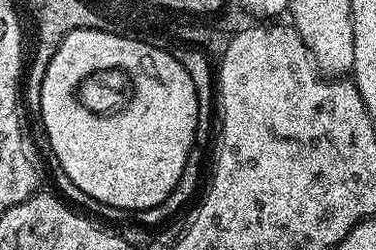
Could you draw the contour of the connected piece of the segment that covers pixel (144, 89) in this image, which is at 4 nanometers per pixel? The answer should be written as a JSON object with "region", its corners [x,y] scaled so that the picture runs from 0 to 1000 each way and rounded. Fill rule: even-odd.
{"region":[[[194,120],[184,144],[149,192],[128,272],[117,288],[117,336],[106,368],[106,432],[112,436],[106,484],[122,516],[122,536],[133,548],[133,600],[144,612],[152,676],[176,692],[181,720],[213,752],[245,800],[266,800],[311,840],[338,848],[364,848],[391,840],[407,824],[423,824],[449,776],[463,764],[479,704],[489,688],[492,644],[500,640],[505,600],[521,576],[516,536],[529,532],[527,516],[527,404],[521,400],[521,352],[511,336],[511,304],[489,288],[489,272],[465,232],[441,232],[447,208],[426,192],[367,184],[367,168],[330,168],[322,140],[287,124],[261,120]]]}

